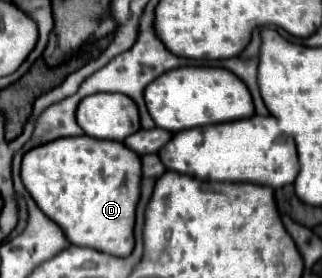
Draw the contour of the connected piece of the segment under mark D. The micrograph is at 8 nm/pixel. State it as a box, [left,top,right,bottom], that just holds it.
[20,135,140,257]

